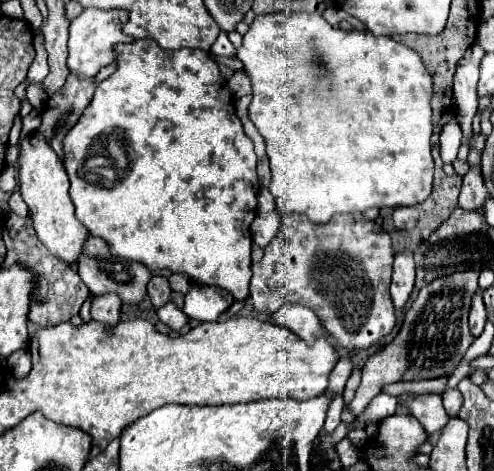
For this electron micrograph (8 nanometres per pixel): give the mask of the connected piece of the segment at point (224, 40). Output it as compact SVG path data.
M221 31L212 44L210 51L213 55L222 57L233 57L236 54L236 49L228 39L228 34Z

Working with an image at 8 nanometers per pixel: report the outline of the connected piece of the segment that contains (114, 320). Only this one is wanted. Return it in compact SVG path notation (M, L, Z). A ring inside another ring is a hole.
M108 293L104 297L94 297L92 301L94 321L114 327L120 323L120 313L122 313L122 303L120 303L120 297L116 297L114 293Z

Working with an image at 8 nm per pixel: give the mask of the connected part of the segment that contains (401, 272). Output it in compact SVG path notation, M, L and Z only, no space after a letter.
M398 253L394 259L394 273L390 287L390 295L396 309L402 309L410 299L410 293L414 289L414 279L416 279L416 269L412 253Z

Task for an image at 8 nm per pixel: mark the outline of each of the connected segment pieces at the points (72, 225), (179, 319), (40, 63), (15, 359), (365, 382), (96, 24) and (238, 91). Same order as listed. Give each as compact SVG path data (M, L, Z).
M34 131L30 137L26 137L22 141L18 181L20 181L22 199L26 201L26 205L30 209L30 219L32 219L38 239L62 263L76 265L84 253L90 231L84 225L80 225L80 221L76 221L74 205L72 205L70 193L68 193L70 179L66 175L66 169L64 169L60 157L54 153L54 149L48 145L48 141L44 141L44 137L40 137L38 131Z
M168 301L166 305L162 305L158 311L158 317L160 317L160 321L162 323L166 323L166 325L170 325L172 329L176 329L176 331L180 331L182 327L186 327L188 325L188 317L184 315L184 311L182 309L178 309L172 301Z
M36 31L36 37L34 37L34 47L36 47L36 59L34 63L30 65L28 69L28 77L26 77L26 83L40 83L46 75L48 75L48 53L44 49L44 41L40 41L40 33Z
M21 349L14 352L7 359L7 365L17 379L24 378L31 370L31 355L28 350Z
M454 273L448 277L440 277L420 289L416 301L406 311L400 333L394 337L390 345L372 355L362 367L362 381L356 389L354 399L348 403L348 411L352 415L364 413L368 403L382 391L384 385L452 375L454 367L462 361L466 349L476 339L468 327L466 279L478 279L478 273Z
M84 9L76 21L70 23L70 39L68 39L68 69L80 79L92 79L98 71L114 61L114 45L116 41L132 41L130 35L122 33L122 17L128 17L124 11L100 11L100 9Z
M243 70L235 71L228 81L228 87L237 99L252 92L250 78Z

